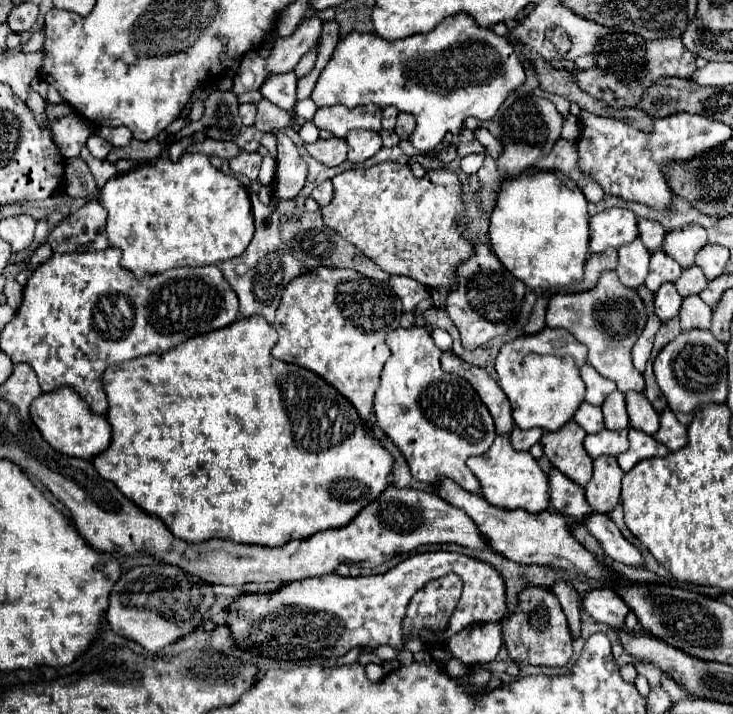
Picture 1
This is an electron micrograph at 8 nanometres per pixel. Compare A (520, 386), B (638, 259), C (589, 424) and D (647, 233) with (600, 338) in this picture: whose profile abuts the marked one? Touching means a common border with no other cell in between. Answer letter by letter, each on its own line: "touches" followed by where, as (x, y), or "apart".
A: touches (573, 336)
B: touches (622, 282)
C: apart
D: apart

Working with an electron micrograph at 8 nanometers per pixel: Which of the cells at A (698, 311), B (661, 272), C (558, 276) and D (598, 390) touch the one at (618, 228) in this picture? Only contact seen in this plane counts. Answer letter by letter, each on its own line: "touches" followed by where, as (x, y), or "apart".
A: apart
B: apart
C: touches (588, 234)
D: apart

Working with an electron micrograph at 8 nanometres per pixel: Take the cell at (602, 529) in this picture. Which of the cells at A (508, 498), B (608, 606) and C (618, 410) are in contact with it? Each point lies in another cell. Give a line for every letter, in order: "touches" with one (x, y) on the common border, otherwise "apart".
A: apart
B: apart
C: apart

